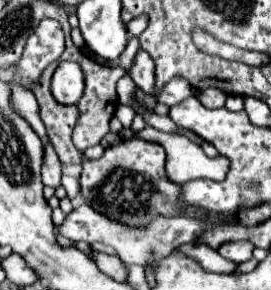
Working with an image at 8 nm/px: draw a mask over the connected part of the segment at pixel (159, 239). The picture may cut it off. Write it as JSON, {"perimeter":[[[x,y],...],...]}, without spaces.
{"perimeter":[[[82,204],[80,208],[74,208],[64,222],[58,226],[58,234],[62,234],[64,238],[70,238],[74,242],[100,242],[106,246],[112,246],[120,260],[126,264],[140,264],[140,266],[148,266],[152,264],[152,256],[156,256],[156,260],[160,260],[160,256],[168,256],[168,252],[172,252],[172,248],[180,248],[182,244],[194,242],[200,234],[200,222],[198,220],[190,220],[186,216],[182,218],[156,218],[146,230],[138,230],[138,228],[130,228],[126,224],[120,224],[116,220],[108,220],[106,216],[100,216],[96,210],[92,210],[88,204]]]}

